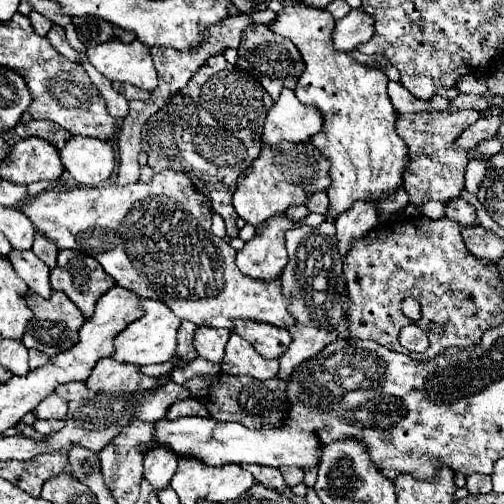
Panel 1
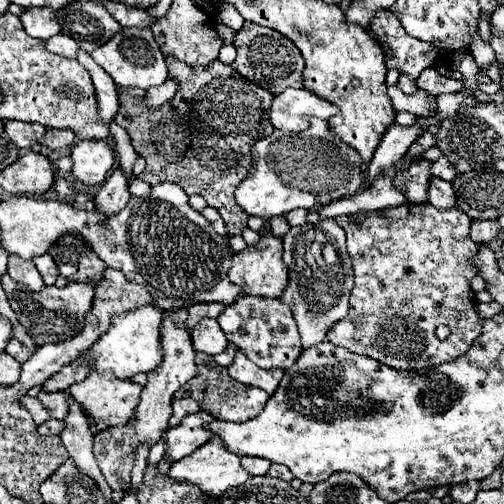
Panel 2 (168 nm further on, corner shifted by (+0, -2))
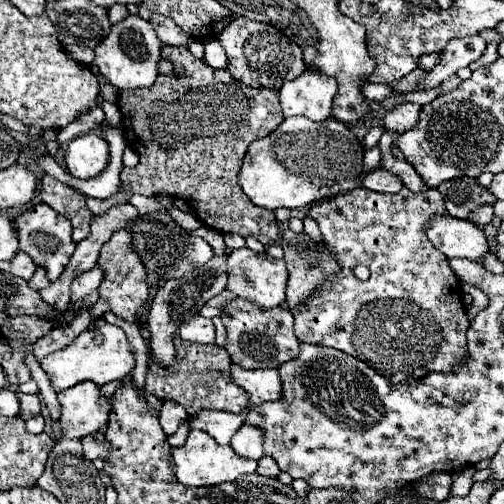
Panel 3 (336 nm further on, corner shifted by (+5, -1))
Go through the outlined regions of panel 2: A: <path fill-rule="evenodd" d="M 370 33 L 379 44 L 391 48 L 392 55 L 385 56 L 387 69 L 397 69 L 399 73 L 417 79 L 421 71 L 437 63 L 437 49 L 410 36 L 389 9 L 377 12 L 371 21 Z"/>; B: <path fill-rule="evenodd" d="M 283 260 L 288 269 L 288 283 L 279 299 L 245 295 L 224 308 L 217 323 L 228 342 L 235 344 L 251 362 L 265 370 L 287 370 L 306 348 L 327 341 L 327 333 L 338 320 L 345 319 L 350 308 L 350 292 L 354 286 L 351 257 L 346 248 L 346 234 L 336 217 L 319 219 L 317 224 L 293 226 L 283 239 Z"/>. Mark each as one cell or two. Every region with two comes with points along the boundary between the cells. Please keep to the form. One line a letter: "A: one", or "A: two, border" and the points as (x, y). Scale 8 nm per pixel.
A: one
B: two, border (278, 300), (290, 309), (299, 335), (300, 344), (304, 348)

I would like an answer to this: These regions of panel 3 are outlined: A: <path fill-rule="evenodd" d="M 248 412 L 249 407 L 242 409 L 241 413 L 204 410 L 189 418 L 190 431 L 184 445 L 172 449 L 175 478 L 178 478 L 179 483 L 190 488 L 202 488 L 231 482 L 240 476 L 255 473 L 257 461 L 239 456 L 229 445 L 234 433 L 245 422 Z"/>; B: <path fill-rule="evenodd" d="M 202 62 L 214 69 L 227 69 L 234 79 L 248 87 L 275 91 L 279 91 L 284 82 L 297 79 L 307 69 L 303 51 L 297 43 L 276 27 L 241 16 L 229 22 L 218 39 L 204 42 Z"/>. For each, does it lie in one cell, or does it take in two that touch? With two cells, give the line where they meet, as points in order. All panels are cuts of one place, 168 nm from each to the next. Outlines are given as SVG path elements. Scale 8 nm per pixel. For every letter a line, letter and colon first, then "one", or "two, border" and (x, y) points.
A: two, border (190, 430), (192, 428), (203, 430), (218, 443), (228, 445)
B: two, border (217, 39), (226, 56), (225, 68)

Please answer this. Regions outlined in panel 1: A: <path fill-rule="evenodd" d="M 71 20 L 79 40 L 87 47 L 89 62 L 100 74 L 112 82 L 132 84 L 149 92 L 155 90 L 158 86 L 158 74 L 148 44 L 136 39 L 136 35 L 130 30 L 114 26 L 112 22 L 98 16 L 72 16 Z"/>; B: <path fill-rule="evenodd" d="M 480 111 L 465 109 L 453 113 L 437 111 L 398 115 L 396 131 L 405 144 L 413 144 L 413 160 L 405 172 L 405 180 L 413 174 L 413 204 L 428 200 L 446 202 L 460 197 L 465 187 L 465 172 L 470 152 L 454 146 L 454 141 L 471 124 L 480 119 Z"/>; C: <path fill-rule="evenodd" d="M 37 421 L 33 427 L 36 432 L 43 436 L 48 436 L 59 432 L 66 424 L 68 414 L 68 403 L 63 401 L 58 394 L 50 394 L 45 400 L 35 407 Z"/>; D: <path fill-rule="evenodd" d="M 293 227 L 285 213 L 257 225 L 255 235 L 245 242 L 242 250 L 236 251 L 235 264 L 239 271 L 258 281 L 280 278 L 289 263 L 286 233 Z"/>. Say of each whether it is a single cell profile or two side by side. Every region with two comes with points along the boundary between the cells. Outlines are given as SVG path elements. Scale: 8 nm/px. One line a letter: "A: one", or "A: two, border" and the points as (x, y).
A: two, border (135, 39), (122, 41), (114, 38), (87, 48)
B: one
C: two, border (37, 419), (53, 418), (64, 420)
D: one

